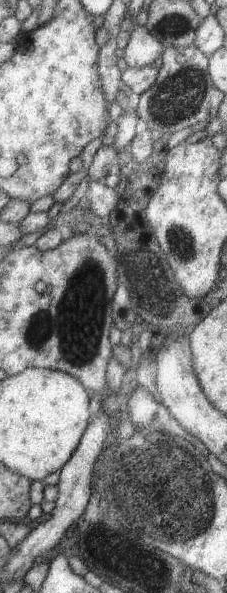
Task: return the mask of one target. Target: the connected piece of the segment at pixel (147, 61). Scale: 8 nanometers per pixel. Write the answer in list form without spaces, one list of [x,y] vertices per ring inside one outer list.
[[[135,25],[130,32],[130,38],[123,49],[123,59],[127,67],[141,69],[151,65],[162,54],[163,46],[144,26]]]

